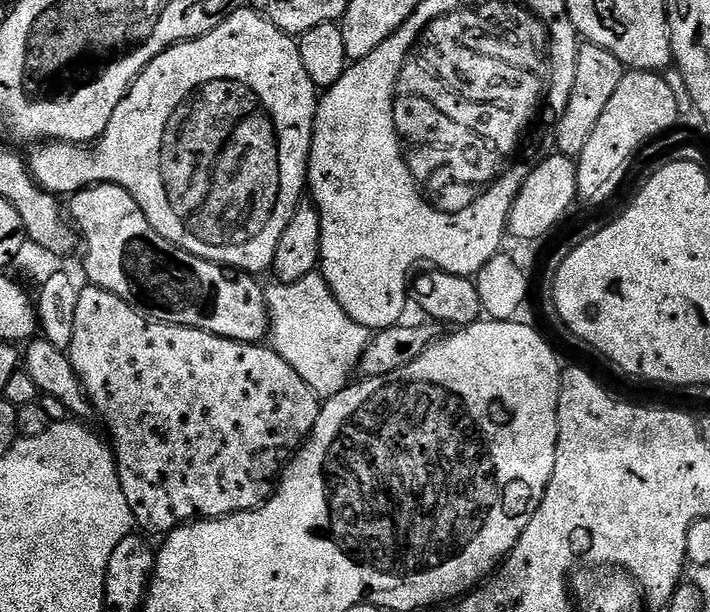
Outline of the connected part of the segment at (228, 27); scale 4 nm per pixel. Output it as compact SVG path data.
M245 6L232 16L228 16L224 24L218 25L208 35L200 36L196 40L186 40L182 44L174 44L161 56L154 58L154 62L150 62L150 66L146 66L146 70L142 70L142 74L132 84L126 98L118 102L118 110L114 110L114 118L110 118L110 126L95 145L96 152L88 152L92 150L70 144L44 142L33 147L36 149L33 150L32 157L27 157L26 167L36 187L52 193L57 198L83 192L86 182L122 186L122 190L129 192L134 202L138 202L153 230L170 243L228 270L239 270L249 274L261 274L260 272L264 271L267 273L272 267L272 259L278 250L278 238L282 238L282 230L286 230L294 210L302 203L303 196L300 195L303 192L305 195L306 192L308 156L312 153L312 131L316 121L317 103L318 89L310 74L306 74L306 66L302 66L299 43L259 12Z

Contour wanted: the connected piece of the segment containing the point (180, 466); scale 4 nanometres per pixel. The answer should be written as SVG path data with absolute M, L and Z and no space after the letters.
M87 287L80 288L78 311L74 314L74 338L66 351L76 371L76 377L80 380L80 387L88 396L88 401L92 403L95 415L97 417L100 415L104 419L104 424L112 435L116 472L120 476L120 485L126 494L126 502L130 502L135 527L145 528L140 529L145 533L167 534L183 524L193 523L197 518L217 520L219 516L231 516L233 512L253 512L255 508L265 504L275 492L289 460L304 447L304 441L311 436L322 407L311 386L302 382L298 370L291 368L271 346L240 344L237 340L222 338L186 326L158 324L135 312L126 302L122 302L122 298L110 294L106 289Z

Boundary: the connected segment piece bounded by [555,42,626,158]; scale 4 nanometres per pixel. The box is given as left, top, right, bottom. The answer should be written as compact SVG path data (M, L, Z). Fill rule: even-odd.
M581 43L576 63L574 90L570 94L570 102L556 131L555 151L559 155L578 158L582 150L586 150L586 142L590 142L590 134L594 134L594 126L598 126L598 118L602 118L610 97L614 90L618 90L618 82L622 82L625 71L624 63L610 50L597 44Z

